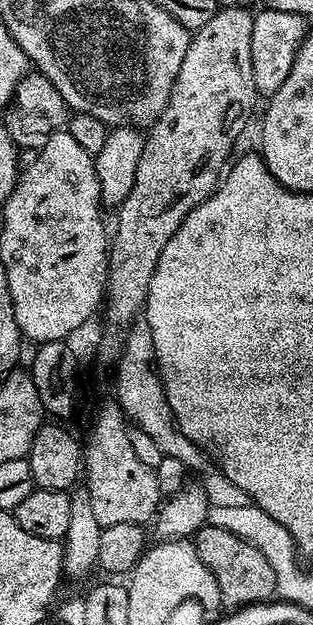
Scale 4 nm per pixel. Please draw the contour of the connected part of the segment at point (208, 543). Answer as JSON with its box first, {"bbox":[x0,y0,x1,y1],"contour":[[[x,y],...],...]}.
{"bbox":[195,523,277,605],"contour":[[[206,523],[205,527],[197,531],[195,543],[199,558],[203,558],[203,562],[219,582],[221,599],[226,605],[264,604],[274,599],[277,591],[275,570],[271,568],[271,562],[267,562],[267,558],[251,542],[245,542],[243,538],[231,534],[231,530],[219,530],[219,526]]]}

